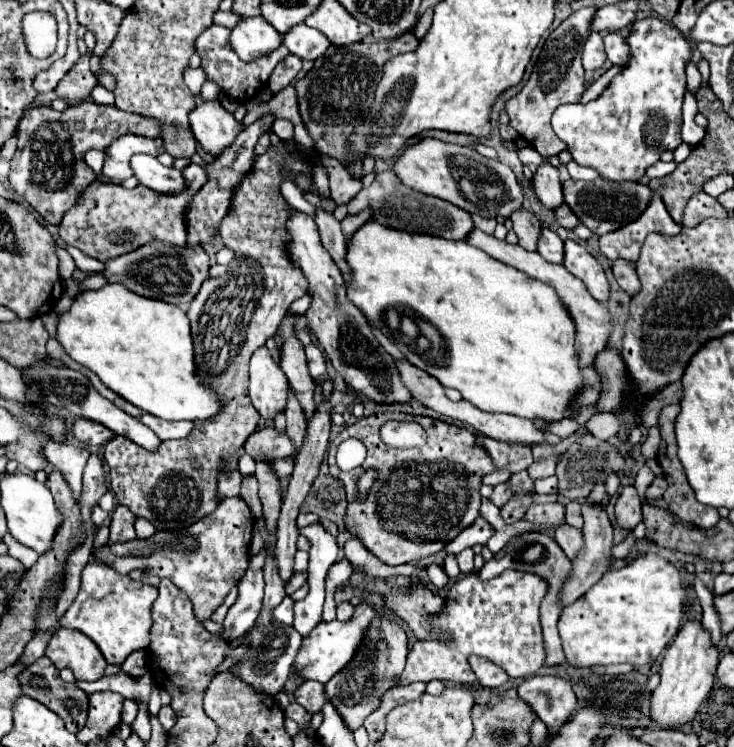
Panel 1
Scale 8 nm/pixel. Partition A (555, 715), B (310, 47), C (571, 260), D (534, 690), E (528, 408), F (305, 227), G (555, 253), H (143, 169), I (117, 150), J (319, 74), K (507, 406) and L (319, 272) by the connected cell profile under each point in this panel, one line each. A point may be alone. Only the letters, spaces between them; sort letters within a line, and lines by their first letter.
A D
B
C
E K
F L
G
H
I
J

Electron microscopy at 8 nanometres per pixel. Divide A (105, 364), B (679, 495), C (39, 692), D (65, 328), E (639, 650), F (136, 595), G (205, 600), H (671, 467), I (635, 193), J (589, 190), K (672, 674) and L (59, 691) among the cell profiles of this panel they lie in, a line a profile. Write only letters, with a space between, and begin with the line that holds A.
A D
B H
C L
E
F
G
I J
K

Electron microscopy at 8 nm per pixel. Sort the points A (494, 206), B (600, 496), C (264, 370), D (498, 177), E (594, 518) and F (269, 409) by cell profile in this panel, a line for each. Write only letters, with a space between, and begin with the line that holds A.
A D
B
C F
E

